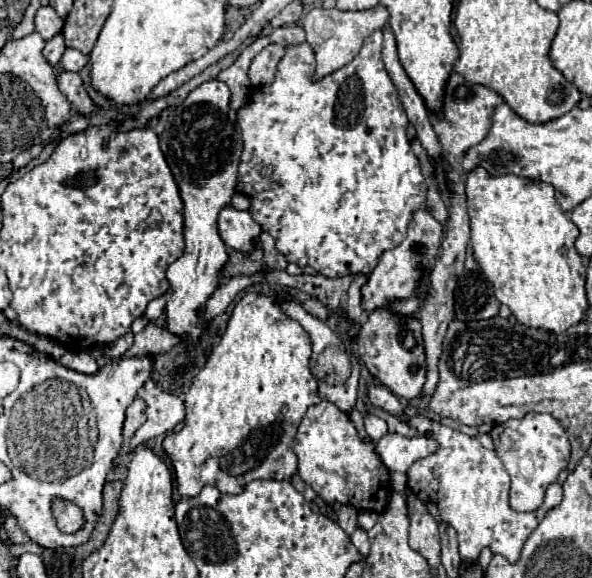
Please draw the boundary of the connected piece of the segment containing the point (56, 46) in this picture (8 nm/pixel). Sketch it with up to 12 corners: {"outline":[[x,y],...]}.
{"outline":[[62,35],[46,41],[44,57],[58,65],[64,49]]}

